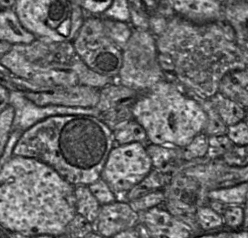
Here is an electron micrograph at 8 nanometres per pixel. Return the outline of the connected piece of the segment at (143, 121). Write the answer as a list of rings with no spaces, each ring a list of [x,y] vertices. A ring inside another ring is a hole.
[[[132,28],[131,37],[122,52],[123,64],[116,79],[119,84],[139,93],[131,110],[133,120],[146,131],[147,143],[184,147],[204,131],[208,117],[203,108],[183,92],[178,82],[166,80],[157,61],[158,53],[156,37],[151,31]]]

